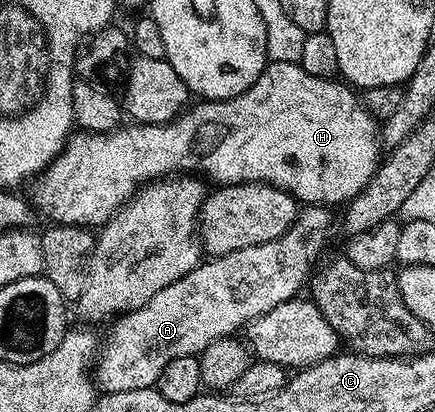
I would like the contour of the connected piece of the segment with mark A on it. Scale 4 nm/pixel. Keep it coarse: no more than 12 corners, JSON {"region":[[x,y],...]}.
{"region":[[298,210],[283,237],[206,258],[112,324],[105,393],[152,387],[298,298],[329,235]]}

